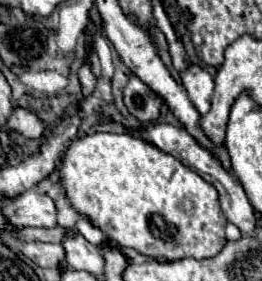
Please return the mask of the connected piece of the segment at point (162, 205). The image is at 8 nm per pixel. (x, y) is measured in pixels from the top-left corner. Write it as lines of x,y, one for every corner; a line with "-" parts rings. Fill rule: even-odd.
92,133
74,141
62,167
58,169
62,177
62,187
66,189
76,211
84,213
92,223
96,223
112,241
122,247
136,249
140,255
150,259
206,259
214,257
226,243
226,223
218,201
218,191
206,183
200,175
184,167
178,159
162,153
158,147
132,137
128,133

